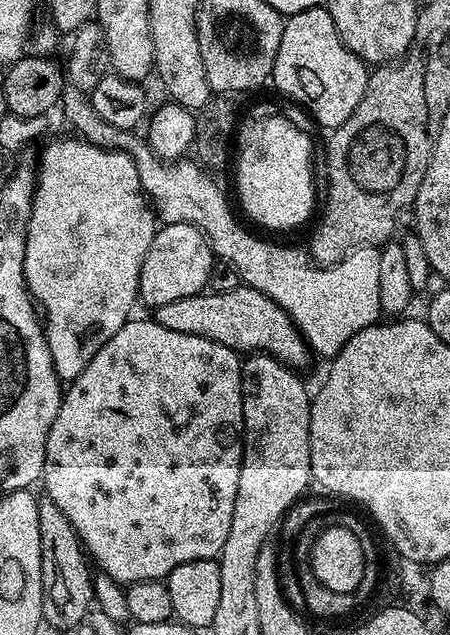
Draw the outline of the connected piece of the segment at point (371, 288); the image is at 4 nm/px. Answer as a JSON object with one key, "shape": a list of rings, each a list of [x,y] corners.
{"shape":[[[69,91],[63,97],[65,117],[74,125],[76,132],[93,145],[103,145],[135,154],[133,162],[139,171],[141,187],[151,202],[156,216],[164,224],[191,223],[205,233],[214,258],[233,265],[239,271],[242,282],[255,291],[263,291],[297,324],[309,344],[310,350],[324,359],[335,354],[359,331],[368,325],[378,324],[382,316],[379,303],[379,252],[376,248],[356,249],[337,265],[311,263],[308,252],[284,249],[272,245],[253,233],[248,233],[233,218],[233,209],[221,189],[212,181],[210,174],[193,159],[162,159],[132,132],[116,129],[98,115],[92,100],[84,93]]]}

